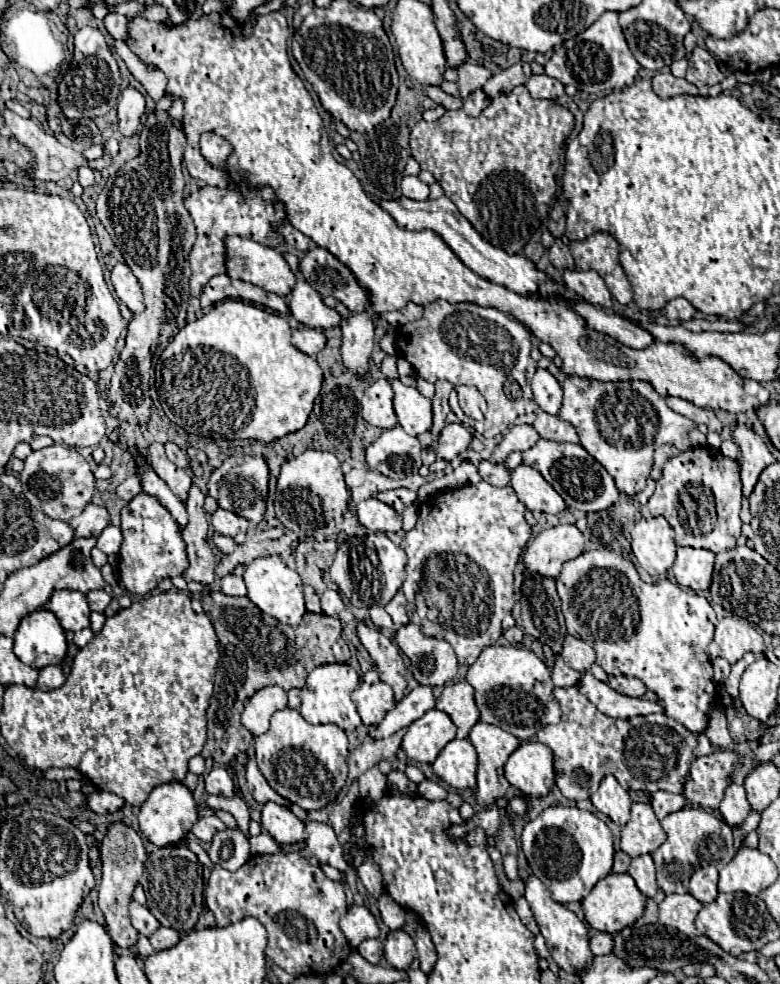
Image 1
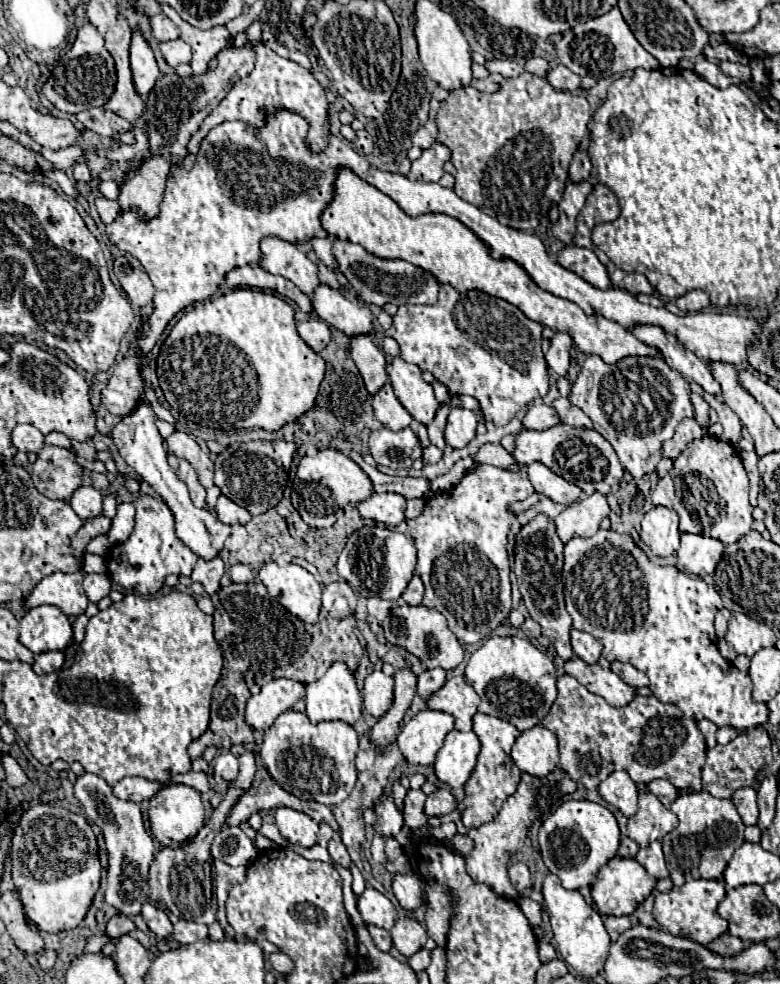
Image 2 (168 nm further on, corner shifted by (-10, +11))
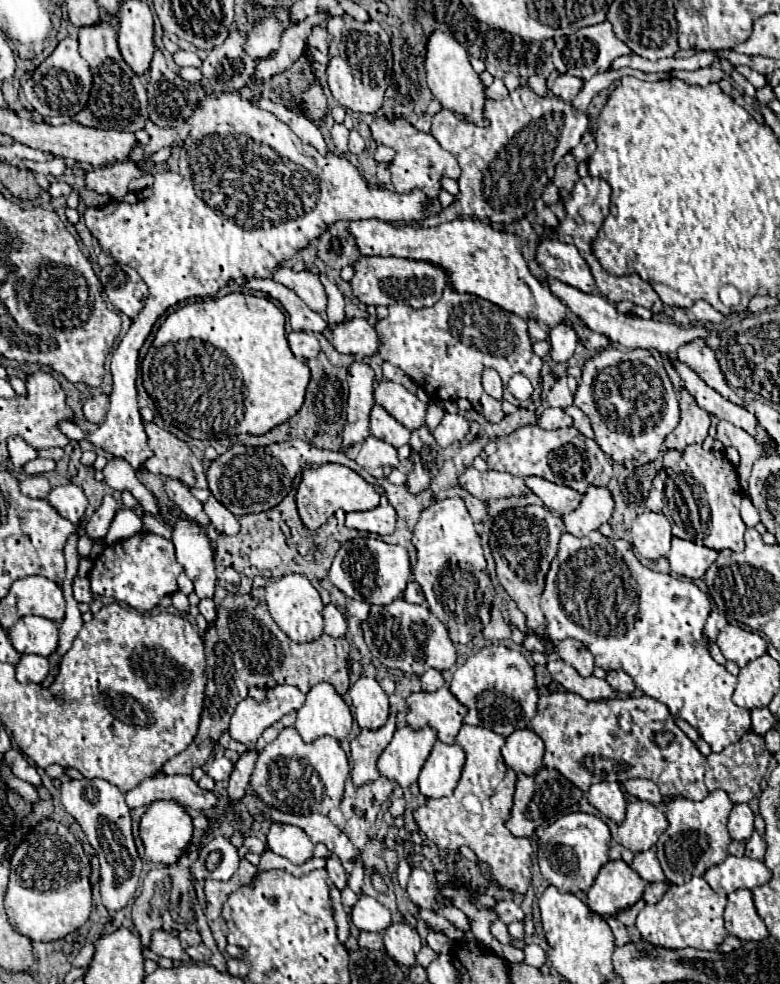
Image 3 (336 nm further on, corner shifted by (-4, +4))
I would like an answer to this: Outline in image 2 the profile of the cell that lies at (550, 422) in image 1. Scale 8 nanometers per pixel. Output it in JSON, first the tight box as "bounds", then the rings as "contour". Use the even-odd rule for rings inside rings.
{"bounds":[552,398,592,428],"contour":[[[558,398],[558,400],[552,402],[552,406],[556,408],[562,424],[580,426],[580,428],[592,428],[592,420],[580,408],[576,408],[568,398]]]}

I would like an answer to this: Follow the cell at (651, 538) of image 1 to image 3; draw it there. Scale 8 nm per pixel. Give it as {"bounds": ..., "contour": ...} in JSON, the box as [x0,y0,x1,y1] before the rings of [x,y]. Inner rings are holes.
{"bounds":[632,509,670,561],"contour":[[[646,509],[632,523],[632,545],[642,557],[650,561],[668,555],[670,539],[670,521],[660,513]]]}

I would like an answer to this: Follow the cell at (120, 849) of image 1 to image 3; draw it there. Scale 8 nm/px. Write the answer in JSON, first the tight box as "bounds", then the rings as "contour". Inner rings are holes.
{"bounds":[62,779,142,913],"contour":[[[80,779],[62,783],[62,805],[78,821],[100,859],[100,893],[104,907],[110,913],[124,909],[134,899],[142,873],[142,859],[134,845],[130,809],[124,795],[104,779]]]}

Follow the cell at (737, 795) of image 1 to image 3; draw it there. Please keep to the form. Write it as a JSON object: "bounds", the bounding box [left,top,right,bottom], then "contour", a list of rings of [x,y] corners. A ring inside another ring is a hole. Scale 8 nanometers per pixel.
{"bounds":[728,803,754,841],"contour":[[[738,803],[734,805],[732,813],[730,813],[730,821],[728,821],[728,831],[732,835],[732,839],[736,841],[748,841],[752,831],[754,831],[754,813],[748,807],[748,803]]]}

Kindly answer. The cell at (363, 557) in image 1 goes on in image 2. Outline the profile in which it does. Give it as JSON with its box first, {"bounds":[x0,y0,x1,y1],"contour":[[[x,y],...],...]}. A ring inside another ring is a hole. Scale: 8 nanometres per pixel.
{"bounds":[336,524,416,602],"contour":[[[376,524],[372,528],[360,528],[348,538],[336,566],[338,574],[362,596],[380,596],[384,600],[396,602],[414,574],[416,548],[414,542],[408,540],[404,534],[392,532],[384,524]]]}

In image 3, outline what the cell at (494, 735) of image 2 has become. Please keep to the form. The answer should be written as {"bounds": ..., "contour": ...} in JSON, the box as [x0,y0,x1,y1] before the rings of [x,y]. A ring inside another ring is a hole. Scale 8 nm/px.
{"bounds":[414,725,532,893],"contour":[[[462,725],[456,743],[466,751],[466,765],[462,771],[462,779],[458,781],[458,787],[454,789],[454,795],[450,799],[428,799],[414,813],[416,823],[420,831],[424,831],[426,837],[442,849],[458,849],[462,845],[468,845],[478,855],[478,859],[496,875],[502,887],[526,893],[532,869],[530,839],[514,837],[504,825],[506,819],[510,817],[516,783],[516,773],[510,767],[506,767],[500,753],[500,747],[506,743],[506,739],[486,727]],[[468,793],[478,797],[482,807],[478,813],[470,813],[464,807],[464,797]]]}

